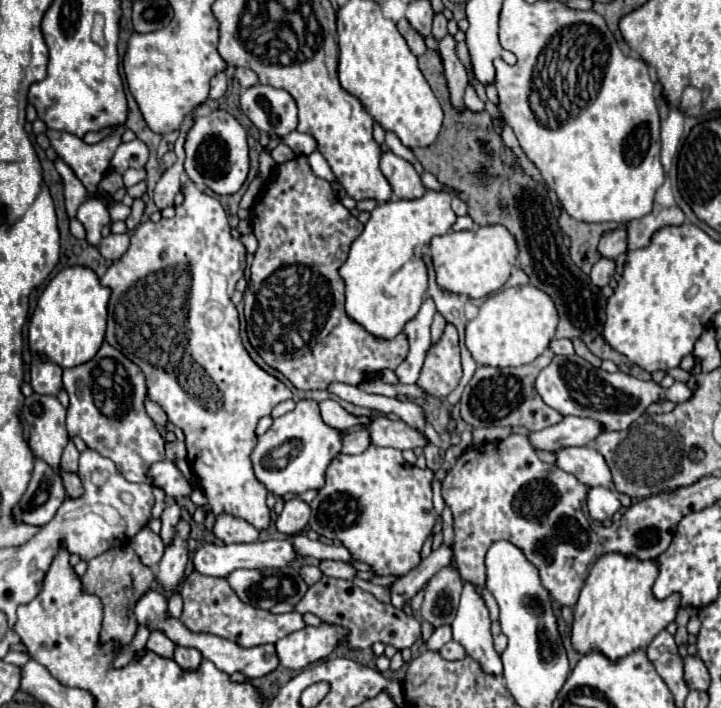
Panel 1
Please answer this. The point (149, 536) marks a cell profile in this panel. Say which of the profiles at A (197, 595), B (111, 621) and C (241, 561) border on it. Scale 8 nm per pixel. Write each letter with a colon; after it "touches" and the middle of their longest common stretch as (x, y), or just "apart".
A: apart
B: touches (133, 550)
C: apart

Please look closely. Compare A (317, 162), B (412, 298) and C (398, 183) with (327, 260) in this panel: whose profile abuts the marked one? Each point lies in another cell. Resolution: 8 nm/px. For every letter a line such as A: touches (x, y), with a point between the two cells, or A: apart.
A: touches (315, 173)
B: touches (344, 296)
C: apart

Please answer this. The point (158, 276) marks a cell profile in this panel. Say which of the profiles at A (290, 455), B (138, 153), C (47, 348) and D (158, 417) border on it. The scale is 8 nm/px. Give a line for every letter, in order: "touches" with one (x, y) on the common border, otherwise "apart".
A: touches (253, 467)
B: apart
C: touches (107, 305)
D: touches (160, 407)

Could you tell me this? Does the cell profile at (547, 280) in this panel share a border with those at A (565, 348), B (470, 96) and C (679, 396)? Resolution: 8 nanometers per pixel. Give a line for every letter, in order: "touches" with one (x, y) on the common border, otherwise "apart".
A: touches (564, 337)
B: touches (474, 110)
C: touches (633, 375)

